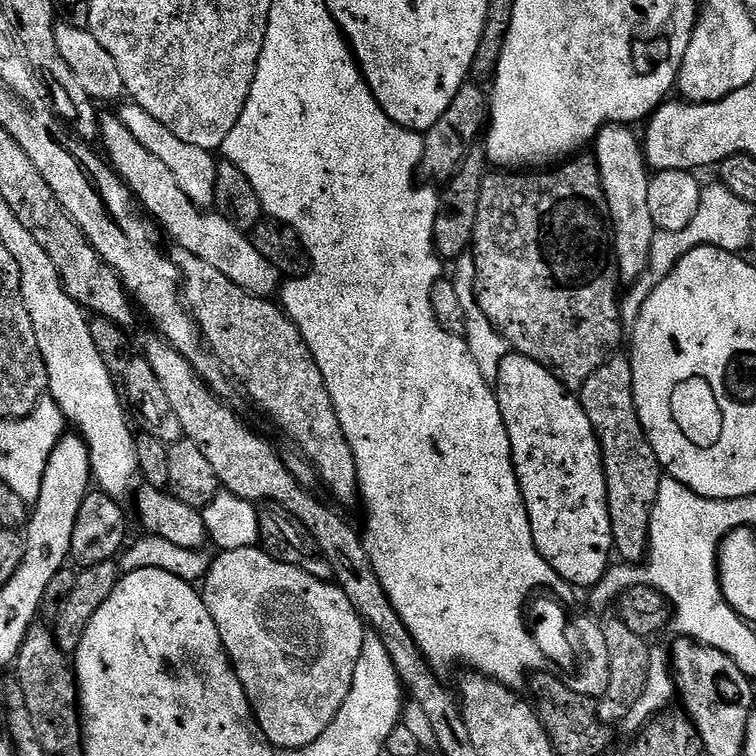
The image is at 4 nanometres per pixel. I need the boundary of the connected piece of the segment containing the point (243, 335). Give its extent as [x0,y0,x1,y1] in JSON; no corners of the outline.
[170,247,360,504]

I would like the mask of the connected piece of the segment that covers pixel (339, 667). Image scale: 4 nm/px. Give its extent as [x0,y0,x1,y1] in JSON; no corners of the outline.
[202,547,366,750]

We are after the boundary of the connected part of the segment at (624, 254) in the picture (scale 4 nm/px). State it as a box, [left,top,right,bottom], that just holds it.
[594,124,658,282]

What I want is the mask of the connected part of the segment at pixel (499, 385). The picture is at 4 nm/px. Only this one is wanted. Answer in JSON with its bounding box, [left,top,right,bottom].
[494,354,614,590]

